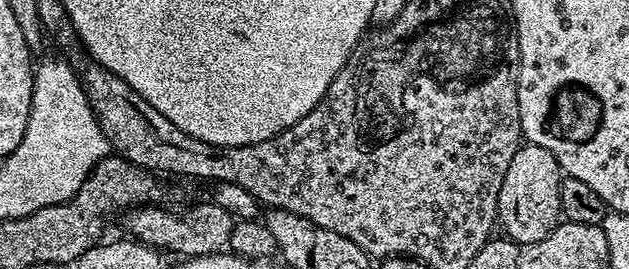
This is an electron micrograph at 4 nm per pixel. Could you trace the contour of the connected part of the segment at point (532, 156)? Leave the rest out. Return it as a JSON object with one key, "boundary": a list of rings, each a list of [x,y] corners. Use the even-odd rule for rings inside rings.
{"boundary":[[[522,144],[515,151],[515,159],[511,159],[511,167],[507,167],[507,175],[503,175],[503,187],[499,191],[497,204],[497,220],[504,236],[518,245],[534,245],[547,235],[562,220],[559,191],[562,179],[561,165],[547,151],[538,145]]]}

